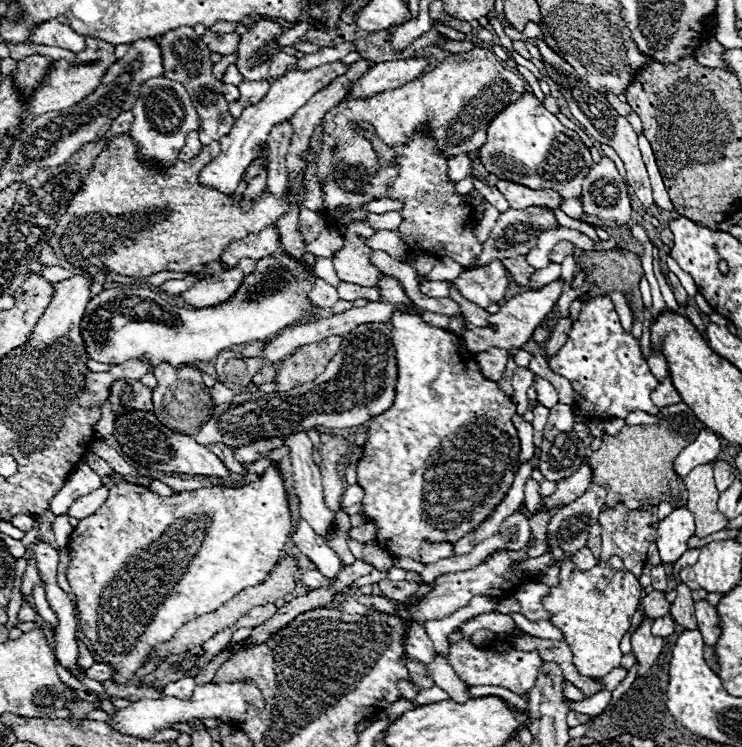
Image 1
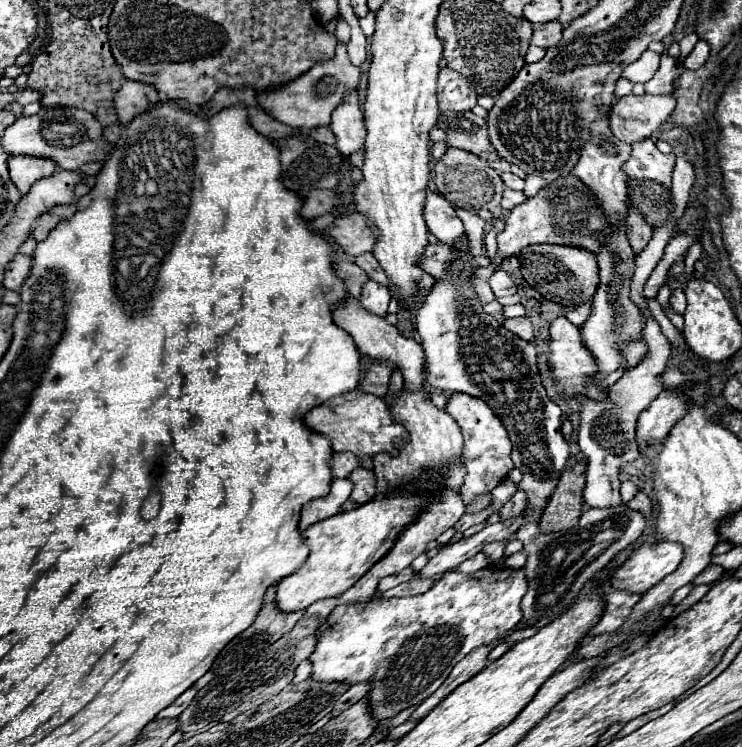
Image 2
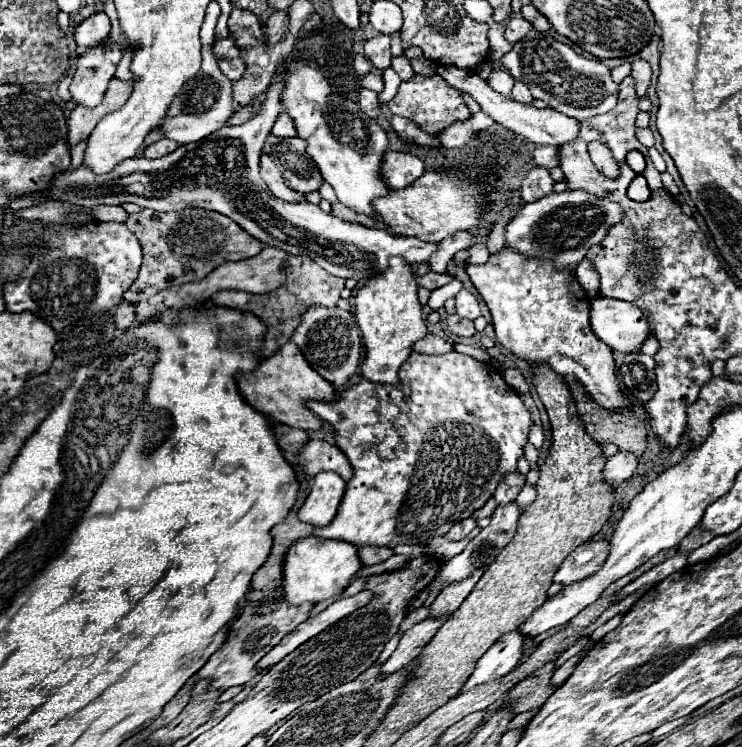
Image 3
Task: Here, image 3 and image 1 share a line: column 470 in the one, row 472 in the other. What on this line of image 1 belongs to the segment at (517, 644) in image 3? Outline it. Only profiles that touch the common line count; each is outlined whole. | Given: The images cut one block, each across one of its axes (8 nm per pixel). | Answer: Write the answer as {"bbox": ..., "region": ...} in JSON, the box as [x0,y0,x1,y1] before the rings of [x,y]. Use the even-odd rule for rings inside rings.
{"bbox":[672,430,720,478],"region":[[[702,430],[694,442],[690,442],[674,460],[672,468],[674,472],[684,478],[692,468],[700,466],[700,464],[708,464],[712,460],[716,460],[720,452],[720,440],[714,432],[710,430]]]}

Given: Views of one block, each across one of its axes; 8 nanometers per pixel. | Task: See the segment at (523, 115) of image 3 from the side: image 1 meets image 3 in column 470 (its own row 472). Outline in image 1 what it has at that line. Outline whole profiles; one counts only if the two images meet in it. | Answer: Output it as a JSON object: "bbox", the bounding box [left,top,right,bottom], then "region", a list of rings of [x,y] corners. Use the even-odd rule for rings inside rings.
{"bbox":[50,462,102,516],"region":[[[78,462],[74,466],[74,472],[68,476],[66,484],[62,486],[62,490],[50,500],[50,512],[54,516],[60,516],[64,514],[72,502],[80,496],[86,496],[94,490],[102,488],[102,478],[100,474],[96,474],[90,466],[86,466],[84,462]]]}

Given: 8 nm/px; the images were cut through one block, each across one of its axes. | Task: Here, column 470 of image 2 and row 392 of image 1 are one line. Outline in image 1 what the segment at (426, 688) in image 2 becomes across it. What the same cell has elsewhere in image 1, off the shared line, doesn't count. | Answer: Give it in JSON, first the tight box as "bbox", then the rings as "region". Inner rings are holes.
{"bbox":[548,296,658,418],"region":[[[598,296],[582,306],[566,344],[548,364],[552,372],[570,380],[576,392],[576,408],[584,418],[626,418],[634,410],[658,414],[658,408],[650,400],[650,392],[658,386],[658,380],[642,360],[638,340],[622,330],[608,296]]]}

